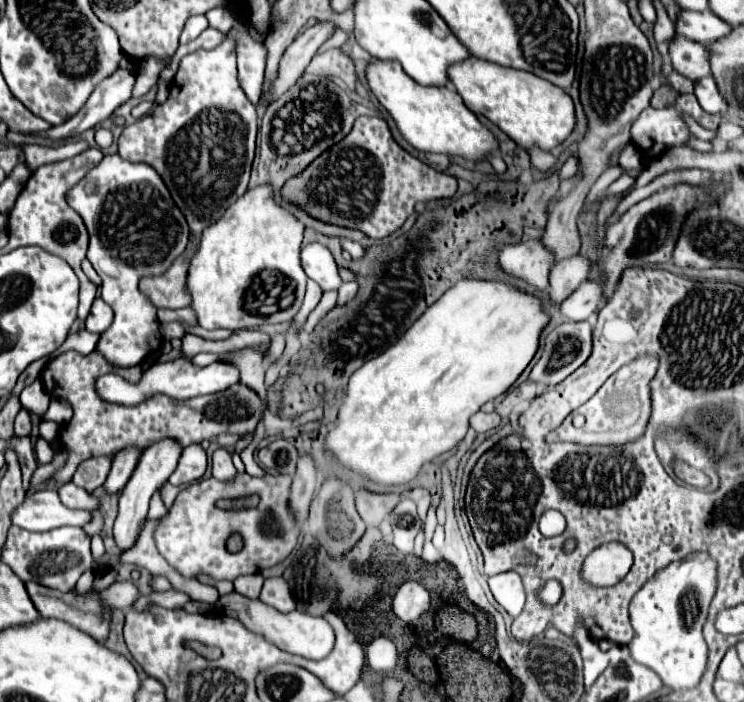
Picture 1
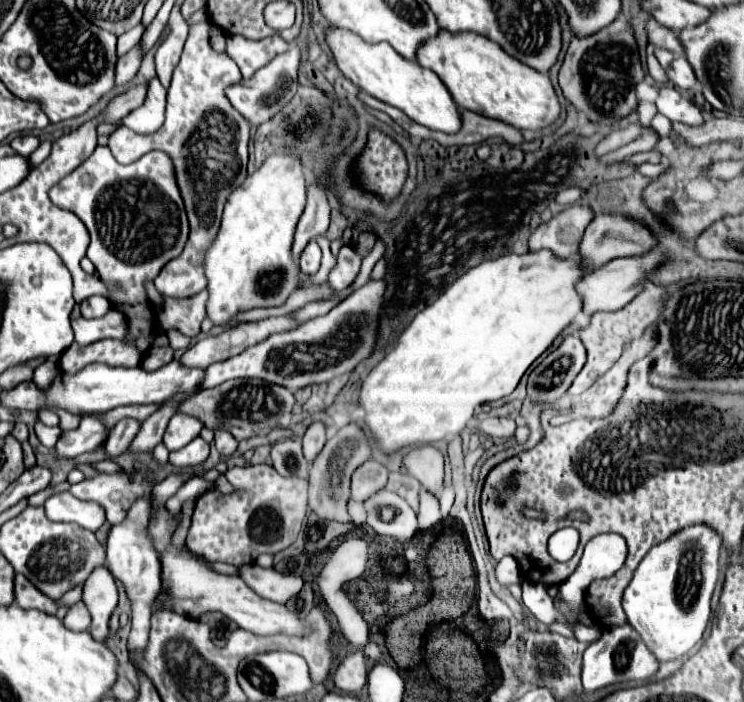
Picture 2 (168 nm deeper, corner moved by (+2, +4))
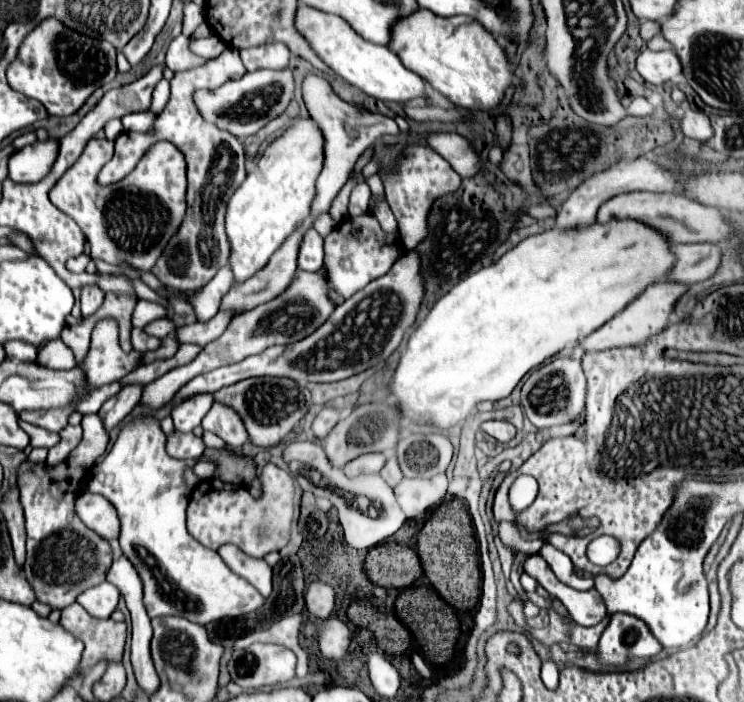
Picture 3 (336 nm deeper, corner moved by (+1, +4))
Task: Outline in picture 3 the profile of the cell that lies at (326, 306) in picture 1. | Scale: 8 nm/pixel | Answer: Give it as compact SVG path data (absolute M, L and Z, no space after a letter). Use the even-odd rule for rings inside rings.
M365 213L361 217L349 217L325 237L327 279L347 299L353 293L357 293L357 289L363 289L369 281L385 275L395 263L399 251L401 251L399 237L383 233L373 215Z

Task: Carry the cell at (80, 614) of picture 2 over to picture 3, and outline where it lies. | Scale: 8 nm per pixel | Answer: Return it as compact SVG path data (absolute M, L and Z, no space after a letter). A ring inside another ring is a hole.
M73 603L61 611L59 621L71 635L85 643L81 673L93 667L99 659L119 661L125 645L125 623L115 623L113 619L95 619L79 603Z

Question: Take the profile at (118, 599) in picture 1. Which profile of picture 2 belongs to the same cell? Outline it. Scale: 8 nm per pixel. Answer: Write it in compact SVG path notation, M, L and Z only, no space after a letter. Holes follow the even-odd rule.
M105 566L96 569L82 587L82 601L92 615L90 633L96 641L106 643L108 639L108 619L118 603L118 589Z

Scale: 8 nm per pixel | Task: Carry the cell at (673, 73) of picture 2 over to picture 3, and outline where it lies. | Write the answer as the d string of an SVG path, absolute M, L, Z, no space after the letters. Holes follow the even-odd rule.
M645 49L637 57L637 71L645 81L661 85L681 75L681 61L675 51Z

